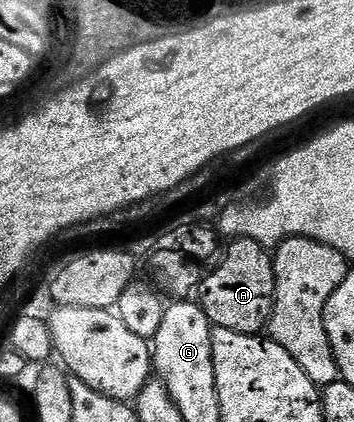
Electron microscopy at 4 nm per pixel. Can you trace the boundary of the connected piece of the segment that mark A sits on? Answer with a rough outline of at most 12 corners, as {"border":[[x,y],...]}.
{"border":[[228,242],[199,304],[227,331],[260,334],[273,314],[273,258]]}

